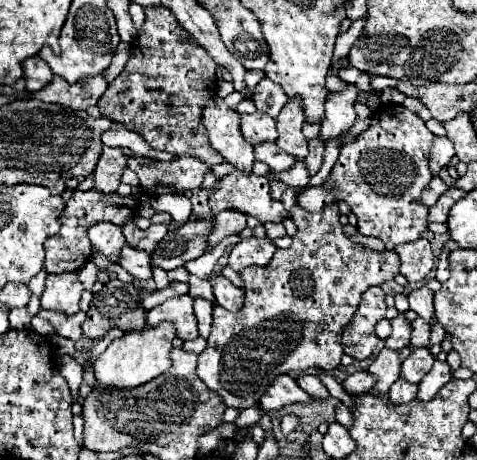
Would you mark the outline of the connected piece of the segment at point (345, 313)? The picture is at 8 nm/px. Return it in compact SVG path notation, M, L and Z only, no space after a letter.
M337 203L327 205L319 213L309 213L295 205L291 213L293 223L297 225L297 233L293 237L291 247L277 249L269 265L249 267L241 273L241 279L247 283L243 309L239 309L237 313L221 309L219 305L215 305L213 309L213 327L207 339L207 349L199 355L197 373L201 381L209 387L209 391L221 397L225 407L235 407L241 411L251 405L257 405L261 393L265 393L265 385L289 371L303 373L307 369L335 369L343 357L339 341L341 329L351 321L361 295L365 293L365 289L381 285L399 273L399 257L395 251L379 253L357 245L349 237L345 237L343 227L339 223L341 213Z

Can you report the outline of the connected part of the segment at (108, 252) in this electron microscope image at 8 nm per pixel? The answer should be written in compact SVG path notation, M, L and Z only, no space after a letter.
M97 223L89 229L89 241L91 249L105 255L109 261L117 263L121 255L121 247L125 245L125 237L121 233L121 227L109 225L109 223Z

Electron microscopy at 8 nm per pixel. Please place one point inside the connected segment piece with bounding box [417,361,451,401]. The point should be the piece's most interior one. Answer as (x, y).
(440, 374)

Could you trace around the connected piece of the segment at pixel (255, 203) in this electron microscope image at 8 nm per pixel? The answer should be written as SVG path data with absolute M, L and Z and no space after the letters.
M239 169L221 179L219 189L209 197L209 205L213 209L213 215L233 209L243 215L257 217L261 223L281 223L283 219L291 217L281 201L275 201L271 197L267 177L257 177L253 173L245 175Z

